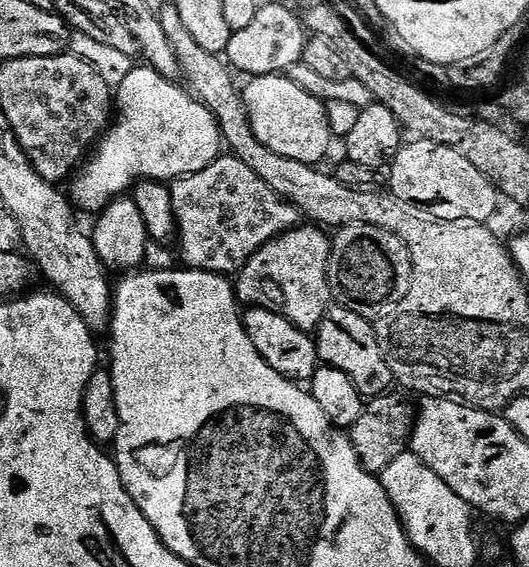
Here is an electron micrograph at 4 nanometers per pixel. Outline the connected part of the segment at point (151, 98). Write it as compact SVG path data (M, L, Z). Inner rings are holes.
M139 64L129 72L129 76L125 76L125 80L121 80L121 84L114 91L113 121L106 133L100 137L93 153L74 175L70 183L72 186L71 190L69 189L69 197L80 211L98 212L114 198L124 197L140 180L166 183L168 180L183 178L193 172L201 172L220 157L220 154L219 126L213 115L203 107L202 102L188 93L182 85L165 80L146 64Z

